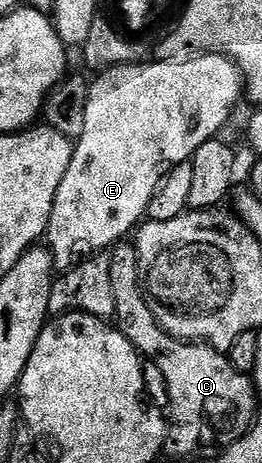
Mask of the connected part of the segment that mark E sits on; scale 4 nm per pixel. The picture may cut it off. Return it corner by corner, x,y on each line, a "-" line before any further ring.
200,53
198,56
191,56
186,60
176,60
174,62
144,60
134,65
118,65
114,68
104,69
98,77
100,78
92,86
90,84
87,90
85,128
74,143
71,159
69,160
69,172
65,172
65,180
61,180
61,188
57,188
57,200
53,204
53,212
47,225
45,242
50,249
54,269
59,272
72,270
78,262
90,258
92,254
106,251
108,248
122,243
126,239
123,237
127,233
130,235
144,221
149,200
153,200
153,192
158,188
162,178
177,164
190,162
192,156
197,152
197,148
201,148
201,144
205,144
209,139
220,133
219,129
230,120
231,113
234,112
235,105
239,102
239,94
241,98
243,90
242,75
239,73
234,61
224,57
223,54

